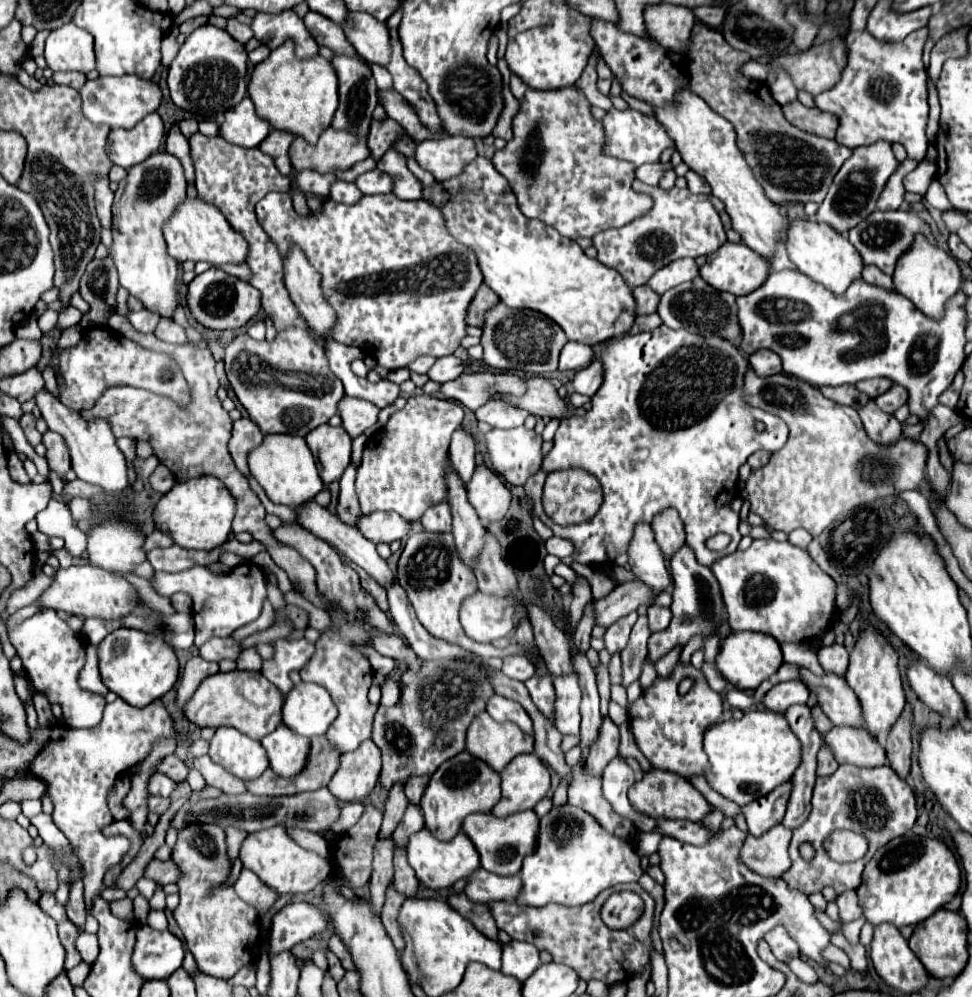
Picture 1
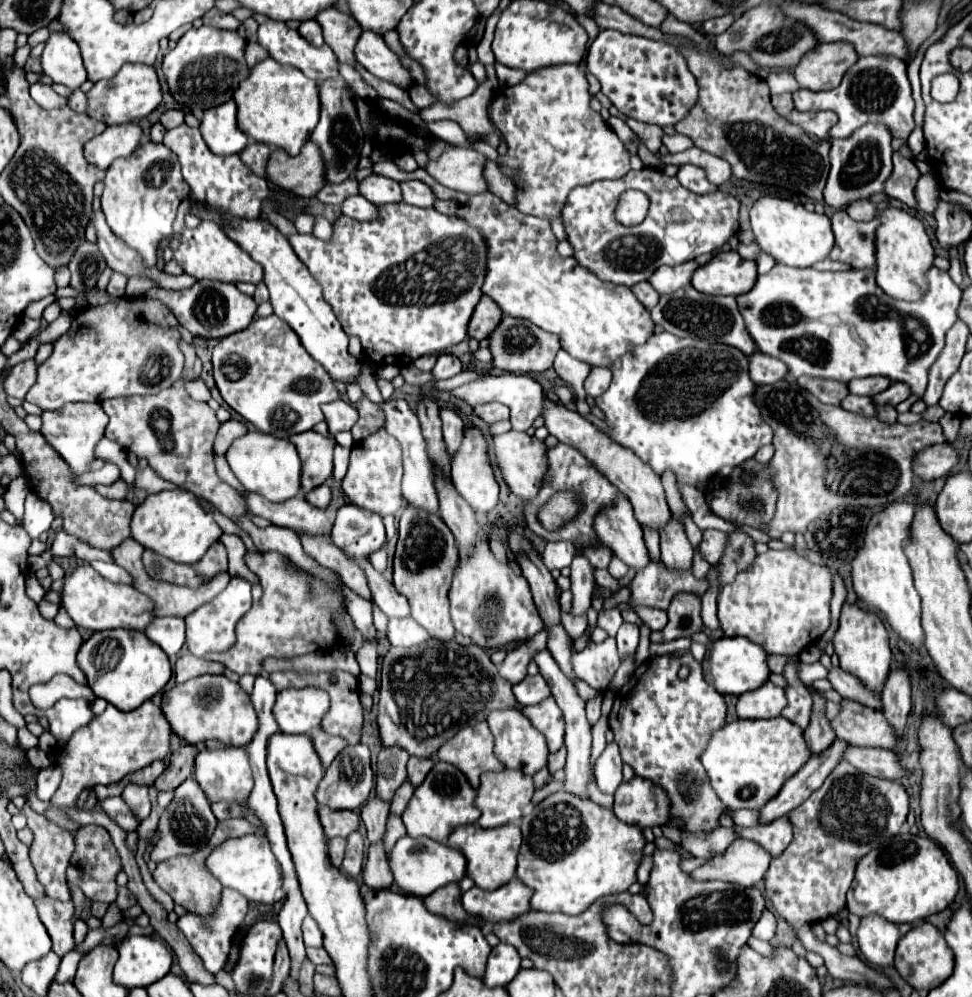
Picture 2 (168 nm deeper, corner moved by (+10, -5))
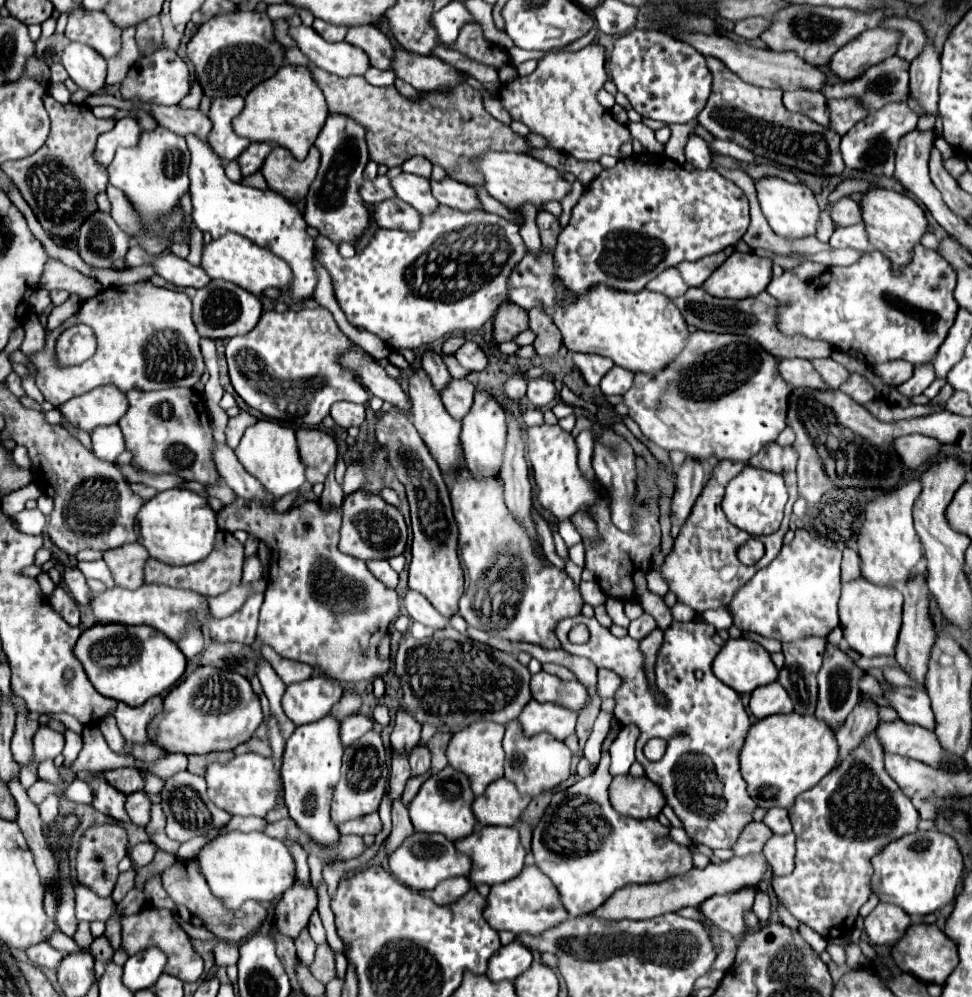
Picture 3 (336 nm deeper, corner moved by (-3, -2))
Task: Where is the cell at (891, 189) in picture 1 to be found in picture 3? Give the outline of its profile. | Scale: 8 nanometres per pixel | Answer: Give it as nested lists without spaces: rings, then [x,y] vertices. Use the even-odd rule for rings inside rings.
[[[842,198],[832,206],[832,220],[836,226],[850,226],[862,222],[862,206],[852,198]]]

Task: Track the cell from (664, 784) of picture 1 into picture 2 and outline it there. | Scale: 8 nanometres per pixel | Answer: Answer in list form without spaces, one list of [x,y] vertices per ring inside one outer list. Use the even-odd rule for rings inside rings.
[[[633,777],[615,791],[613,813],[629,825],[659,827],[669,821],[669,797],[649,779]]]

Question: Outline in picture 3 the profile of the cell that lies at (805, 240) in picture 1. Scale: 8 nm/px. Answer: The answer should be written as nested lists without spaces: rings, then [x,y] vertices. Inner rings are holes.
[[[772,176],[772,178],[758,180],[756,190],[758,190],[758,200],[762,206],[762,212],[770,224],[770,228],[776,232],[776,236],[786,238],[786,240],[816,236],[816,230],[820,224],[820,208],[818,208],[818,202],[810,188],[806,188],[804,184],[790,184],[782,178]]]

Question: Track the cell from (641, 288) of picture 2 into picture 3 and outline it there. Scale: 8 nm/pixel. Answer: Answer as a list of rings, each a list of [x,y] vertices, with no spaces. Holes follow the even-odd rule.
[[[676,268],[664,270],[664,272],[662,272],[660,276],[656,276],[646,288],[652,290],[652,292],[664,294],[664,296],[668,296],[670,300],[682,296],[682,294],[688,290],[688,286],[684,284],[684,280],[680,280],[680,274],[676,272]]]

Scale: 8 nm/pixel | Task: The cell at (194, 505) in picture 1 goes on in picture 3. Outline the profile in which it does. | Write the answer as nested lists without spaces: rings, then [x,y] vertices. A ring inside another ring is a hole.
[[[186,488],[158,492],[152,500],[144,502],[138,512],[138,522],[142,546],[148,548],[152,558],[172,566],[204,560],[212,552],[216,534],[220,530],[216,522],[216,512],[210,508],[208,500]]]

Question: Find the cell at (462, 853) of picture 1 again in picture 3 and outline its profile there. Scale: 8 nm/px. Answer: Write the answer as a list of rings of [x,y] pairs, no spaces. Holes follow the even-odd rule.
[[[414,832],[412,836],[408,836],[404,844],[388,856],[388,864],[392,874],[412,890],[434,890],[442,880],[454,876],[468,876],[472,868],[470,858],[460,854],[448,838],[444,838],[442,834],[426,834],[426,832]]]

